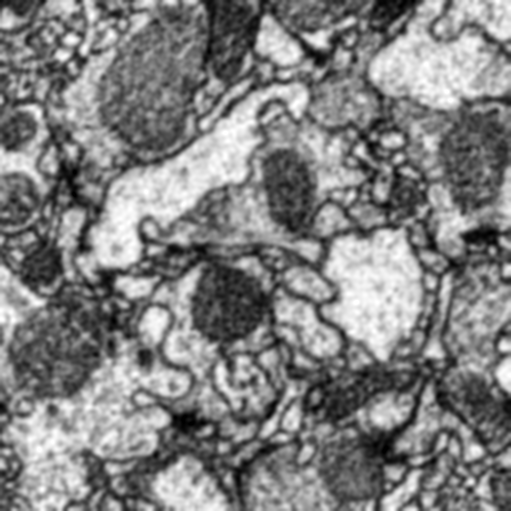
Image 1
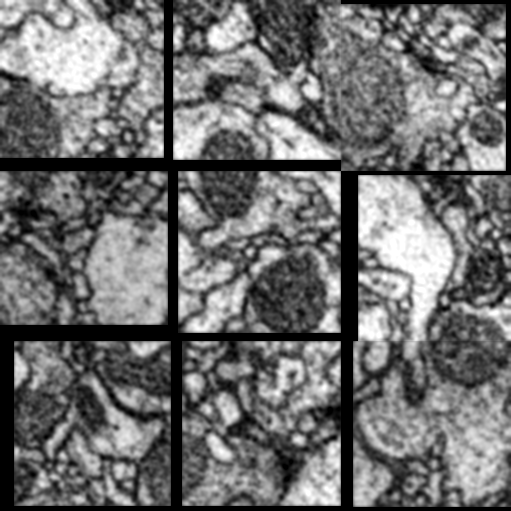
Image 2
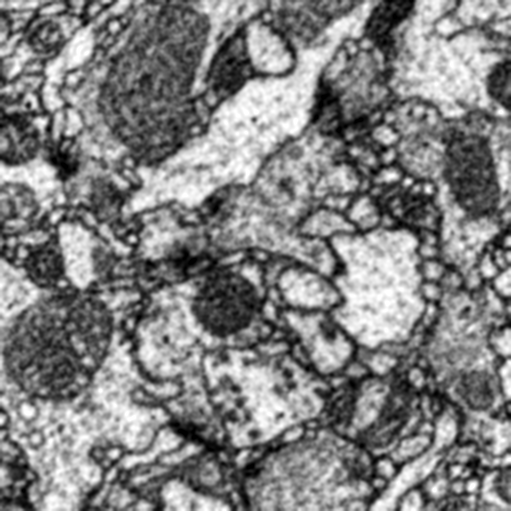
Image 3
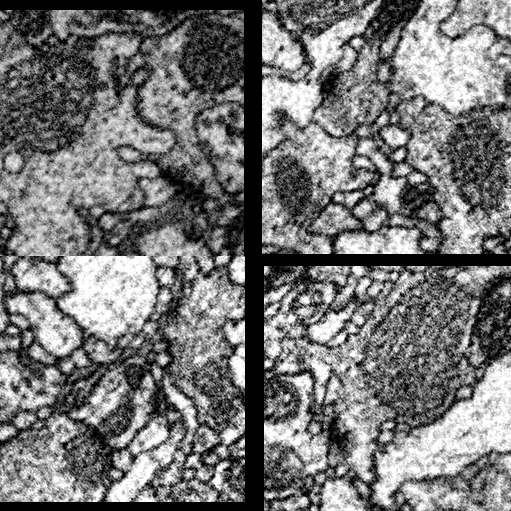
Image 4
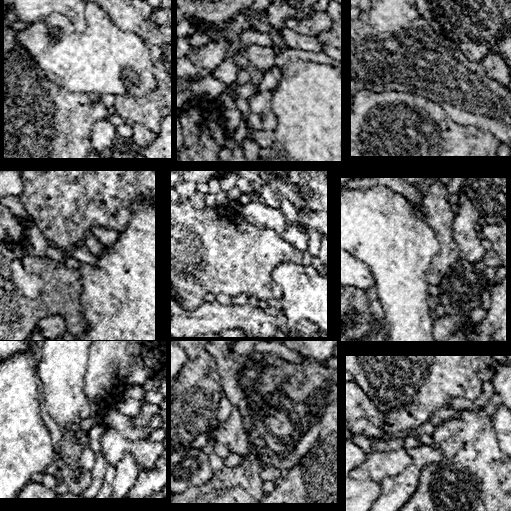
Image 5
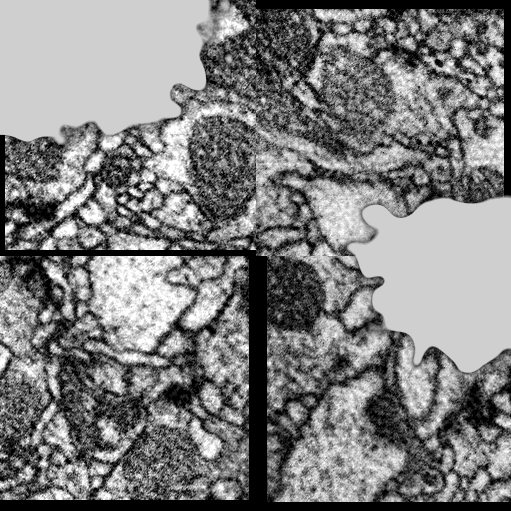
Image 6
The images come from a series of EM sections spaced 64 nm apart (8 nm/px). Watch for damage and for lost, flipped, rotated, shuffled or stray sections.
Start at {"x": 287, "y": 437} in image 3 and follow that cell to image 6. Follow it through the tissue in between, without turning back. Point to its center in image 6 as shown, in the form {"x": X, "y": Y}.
{"x": 212, "y": 399}

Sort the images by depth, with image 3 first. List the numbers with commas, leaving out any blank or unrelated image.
3, 4, 1, 2, 6, 5

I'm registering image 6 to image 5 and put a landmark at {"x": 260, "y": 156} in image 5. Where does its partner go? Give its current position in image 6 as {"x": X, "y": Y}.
{"x": 77, "y": 326}

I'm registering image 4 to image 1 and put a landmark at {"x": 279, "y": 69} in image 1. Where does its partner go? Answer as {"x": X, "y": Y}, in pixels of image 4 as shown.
{"x": 285, "y": 67}

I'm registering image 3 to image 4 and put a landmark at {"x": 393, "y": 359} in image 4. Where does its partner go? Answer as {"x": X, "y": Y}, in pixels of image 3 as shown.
{"x": 130, "y": 93}

